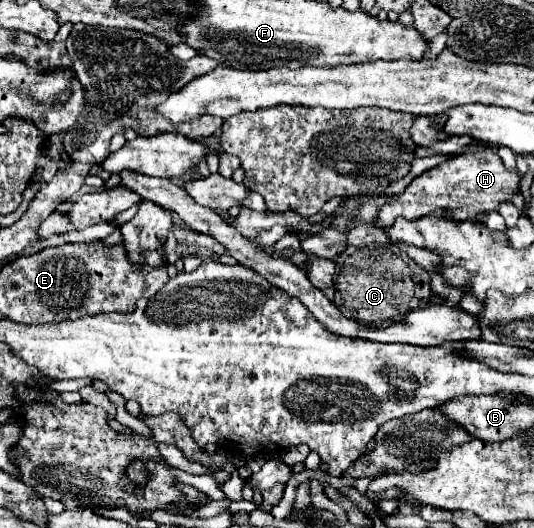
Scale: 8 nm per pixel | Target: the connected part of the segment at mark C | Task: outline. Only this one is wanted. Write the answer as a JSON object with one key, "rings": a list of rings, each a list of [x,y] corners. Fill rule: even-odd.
{"rings":[[[366,245],[346,249],[336,259],[336,297],[334,303],[344,317],[366,327],[390,327],[402,321],[410,309],[426,309],[432,301],[430,275],[396,245]]]}

